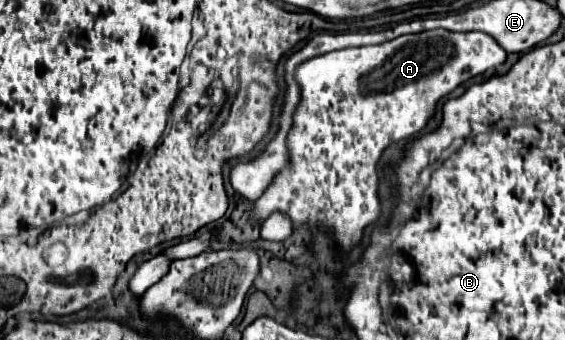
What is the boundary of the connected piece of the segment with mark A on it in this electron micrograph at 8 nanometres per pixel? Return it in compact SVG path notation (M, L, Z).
M426 30L420 34L398 36L376 46L334 50L298 64L294 76L300 84L300 102L292 114L292 128L286 136L288 166L280 170L268 190L254 200L248 222L260 226L272 212L282 212L292 218L294 226L312 224L324 228L340 250L348 254L362 242L364 228L380 218L376 166L382 152L394 140L406 140L422 132L428 120L436 114L440 98L448 96L472 76L504 64L504 60L506 52L488 34Z

